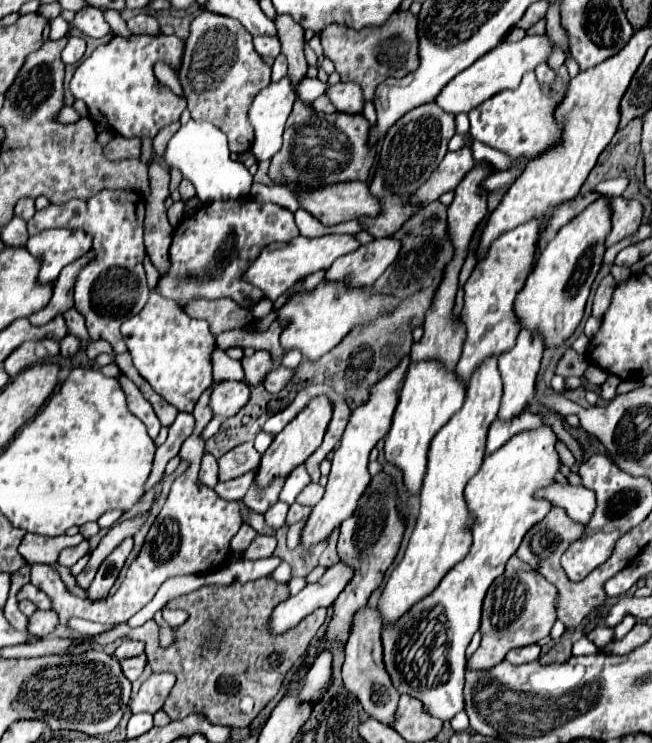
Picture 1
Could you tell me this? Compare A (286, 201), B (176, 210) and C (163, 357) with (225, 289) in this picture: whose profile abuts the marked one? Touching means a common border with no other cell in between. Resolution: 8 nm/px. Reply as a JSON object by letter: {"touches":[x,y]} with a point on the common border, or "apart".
{"A":{"touches":[273,203]},"B":{"touches":[181,221]},"C":{"touches":[168,299]}}

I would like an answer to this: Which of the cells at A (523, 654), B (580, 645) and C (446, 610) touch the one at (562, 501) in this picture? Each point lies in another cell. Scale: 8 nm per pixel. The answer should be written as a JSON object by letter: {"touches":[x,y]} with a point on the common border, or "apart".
{"A":"apart","B":"apart","C":{"touches":[543,499]}}

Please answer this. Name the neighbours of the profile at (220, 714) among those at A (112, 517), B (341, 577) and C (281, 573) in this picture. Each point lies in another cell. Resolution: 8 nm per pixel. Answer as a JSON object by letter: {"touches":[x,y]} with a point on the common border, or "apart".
{"A":"apart","B":{"touches":[286,629]},"C":{"touches":[277,581]}}

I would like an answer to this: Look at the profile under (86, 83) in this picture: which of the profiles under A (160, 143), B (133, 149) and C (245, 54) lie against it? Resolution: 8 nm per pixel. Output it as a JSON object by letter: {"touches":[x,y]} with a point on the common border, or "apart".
{"A":{"touches":[163,127]},"B":{"touches":[128,137]},"C":{"touches":[182,55]}}

